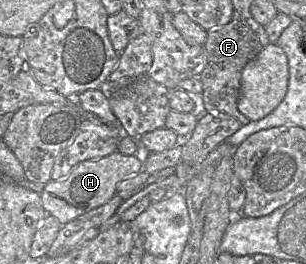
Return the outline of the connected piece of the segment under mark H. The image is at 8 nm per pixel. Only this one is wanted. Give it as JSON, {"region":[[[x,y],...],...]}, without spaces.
{"region":[[[116,151],[101,159],[85,160],[77,164],[70,174],[62,180],[50,180],[41,192],[41,202],[48,213],[64,225],[78,216],[107,203],[116,193],[116,187],[126,177],[143,170],[140,152],[125,155]]]}

